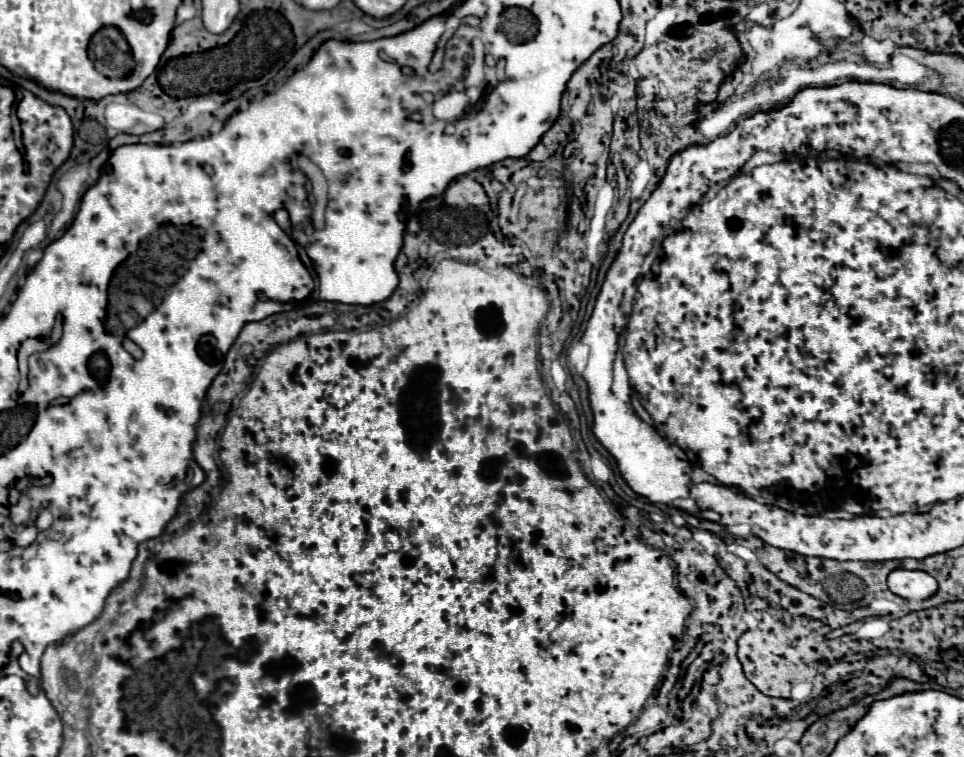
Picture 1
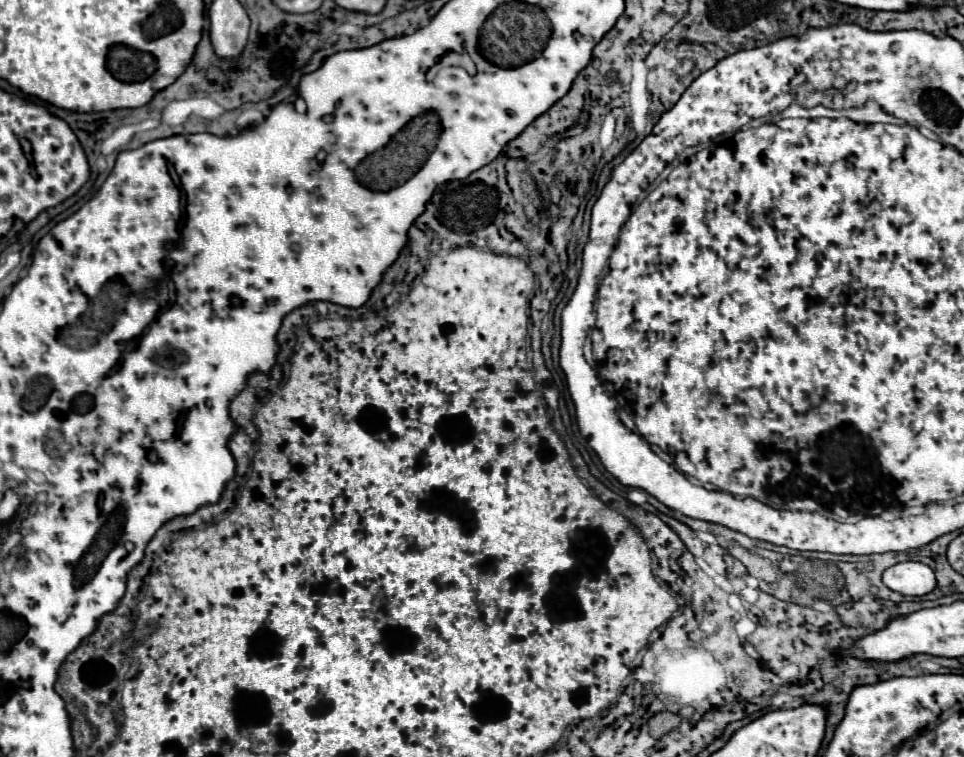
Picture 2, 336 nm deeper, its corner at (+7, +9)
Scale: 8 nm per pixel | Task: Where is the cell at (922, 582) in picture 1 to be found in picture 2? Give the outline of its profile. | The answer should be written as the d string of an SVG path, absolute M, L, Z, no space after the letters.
M899 562L883 572L883 584L903 596L923 596L935 588L935 574L921 562Z

